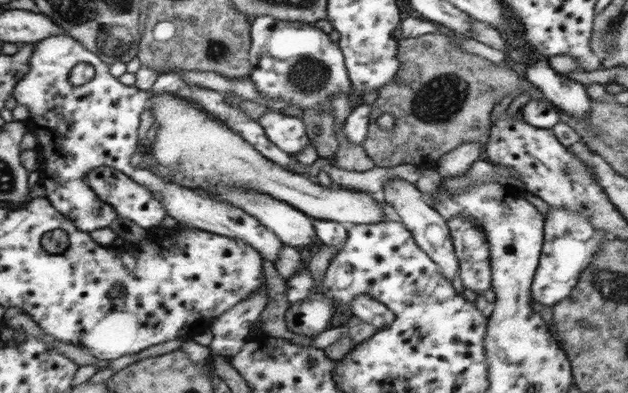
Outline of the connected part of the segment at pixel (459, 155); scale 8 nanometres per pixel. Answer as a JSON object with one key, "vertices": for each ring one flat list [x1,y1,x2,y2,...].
{"vertices":[[464,143,462,146,446,152,441,156,437,172,444,178,458,178,470,172,472,165,481,156,481,146,478,143]]}

